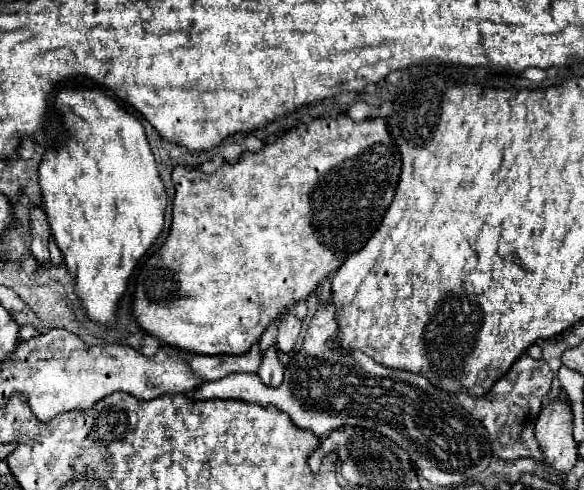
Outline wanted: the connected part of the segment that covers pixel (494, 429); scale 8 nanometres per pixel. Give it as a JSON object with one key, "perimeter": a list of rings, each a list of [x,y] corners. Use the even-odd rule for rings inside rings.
{"perimeter":[[[522,354],[516,360],[516,364],[512,364],[508,374],[502,376],[486,396],[472,398],[464,390],[460,390],[456,396],[458,396],[458,402],[462,404],[462,408],[466,408],[474,418],[478,418],[484,424],[484,428],[488,430],[492,452],[498,458],[514,460],[520,456],[528,456],[528,458],[534,458],[540,462],[542,450],[538,448],[538,442],[534,438],[534,420],[540,412],[542,398],[550,390],[552,378],[554,378],[554,374],[544,360],[536,360],[528,354]]]}

